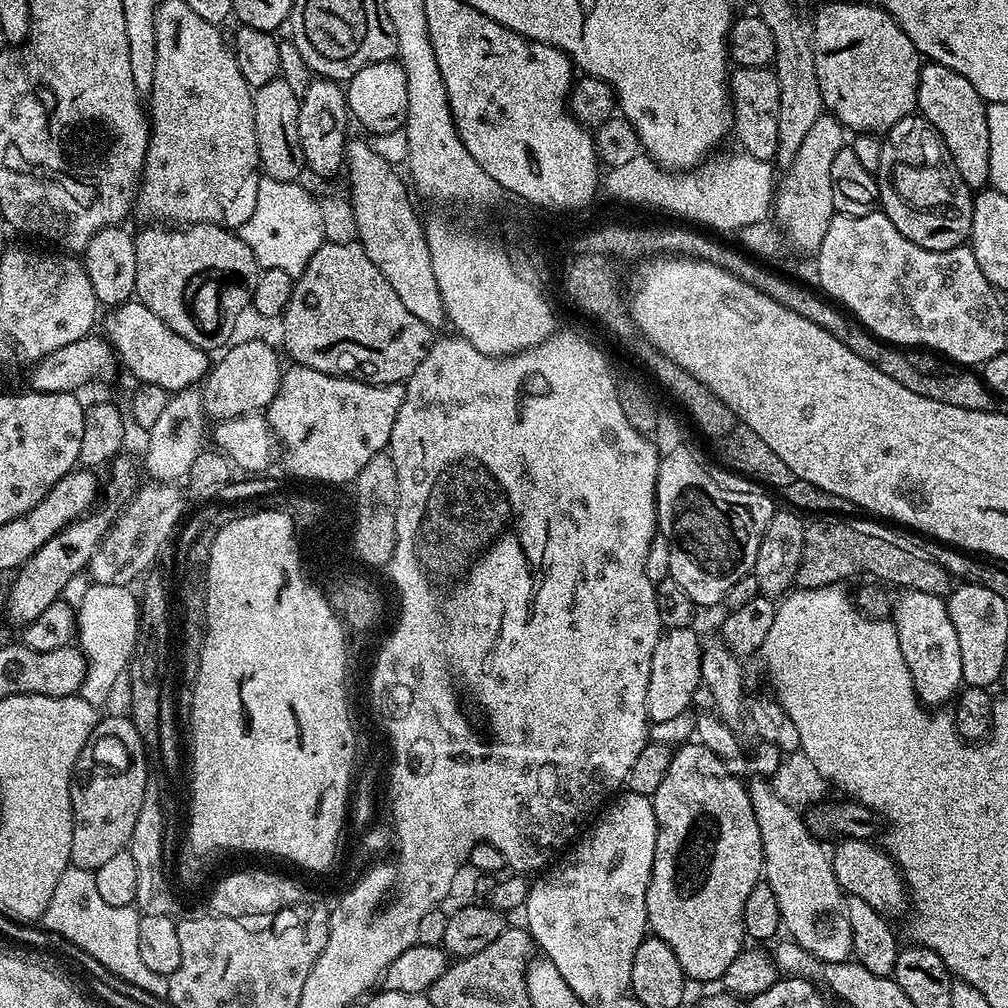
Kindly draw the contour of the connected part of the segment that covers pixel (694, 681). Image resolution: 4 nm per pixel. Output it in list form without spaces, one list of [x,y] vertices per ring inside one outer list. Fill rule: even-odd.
[[[667,629],[654,646],[654,658],[650,658],[650,686],[648,687],[648,719],[652,724],[670,722],[678,714],[691,709],[696,691],[701,691],[702,654],[704,648],[693,629]]]

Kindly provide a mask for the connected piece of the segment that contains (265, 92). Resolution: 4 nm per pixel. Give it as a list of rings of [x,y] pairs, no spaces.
[[[280,77],[253,91],[252,105],[255,110],[255,138],[258,142],[259,167],[270,180],[290,183],[305,175],[306,165],[298,136],[298,110],[300,99]]]

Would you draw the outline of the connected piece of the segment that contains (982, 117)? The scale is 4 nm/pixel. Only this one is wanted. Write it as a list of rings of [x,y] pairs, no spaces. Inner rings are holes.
[[[931,62],[925,63],[920,69],[916,107],[919,115],[924,116],[938,130],[942,142],[946,142],[946,150],[950,150],[950,158],[954,158],[958,174],[961,175],[968,188],[979,190],[985,187],[989,183],[990,172],[990,126],[986,122],[988,104],[978,94],[978,90],[974,90],[972,83],[962,74],[946,66]]]

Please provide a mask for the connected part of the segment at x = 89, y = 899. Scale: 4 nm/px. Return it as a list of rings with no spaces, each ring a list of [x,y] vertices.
[[[69,866],[62,878],[58,878],[58,886],[54,886],[54,895],[50,898],[50,906],[46,906],[42,924],[54,937],[68,940],[73,949],[96,959],[118,978],[148,990],[150,994],[167,997],[168,977],[151,972],[138,951],[140,917],[141,913],[132,904],[110,906],[110,902],[102,899],[102,894],[98,894],[95,872]]]

